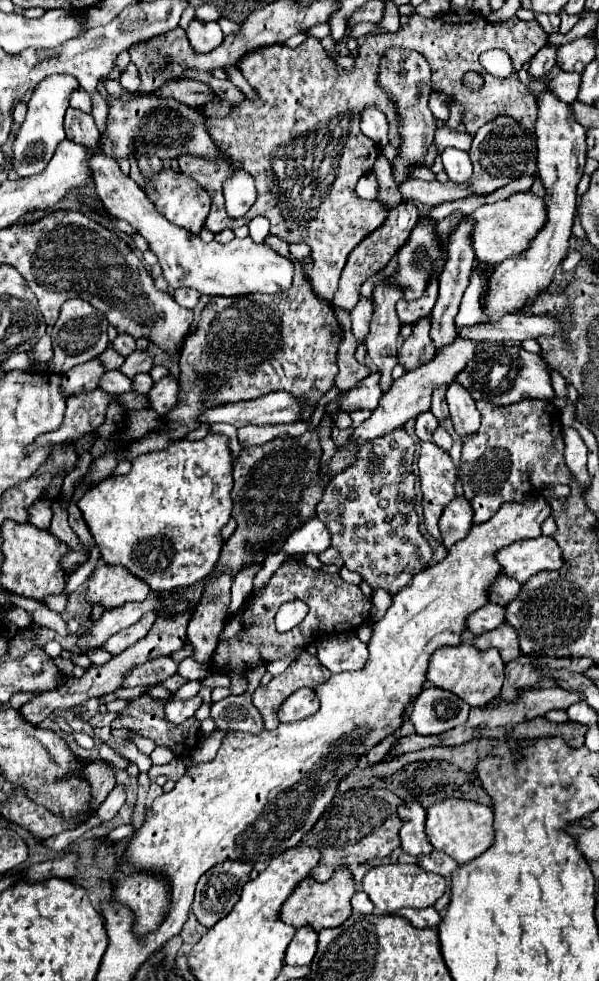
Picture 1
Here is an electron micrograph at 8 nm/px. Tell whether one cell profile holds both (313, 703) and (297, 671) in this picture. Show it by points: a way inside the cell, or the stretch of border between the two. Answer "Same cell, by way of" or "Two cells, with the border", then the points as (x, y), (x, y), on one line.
Two cells, with the border (280, 723), (277, 713), (279, 707), (289, 695), (302, 688), (315, 690)

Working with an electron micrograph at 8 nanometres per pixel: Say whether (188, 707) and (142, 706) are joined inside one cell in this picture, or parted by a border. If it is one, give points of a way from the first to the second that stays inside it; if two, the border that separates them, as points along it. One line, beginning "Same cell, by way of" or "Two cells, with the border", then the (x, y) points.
Two cells, with the border (167, 702), (164, 706), (165, 717), (167, 718), (167, 721), (170, 721), (172, 724), (183, 724), (187, 719), (193, 718), (195, 716)

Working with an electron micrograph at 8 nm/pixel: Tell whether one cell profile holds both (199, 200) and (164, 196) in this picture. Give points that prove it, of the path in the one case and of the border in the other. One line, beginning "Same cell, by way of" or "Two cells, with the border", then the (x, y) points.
Same cell, by way of (174, 203)

